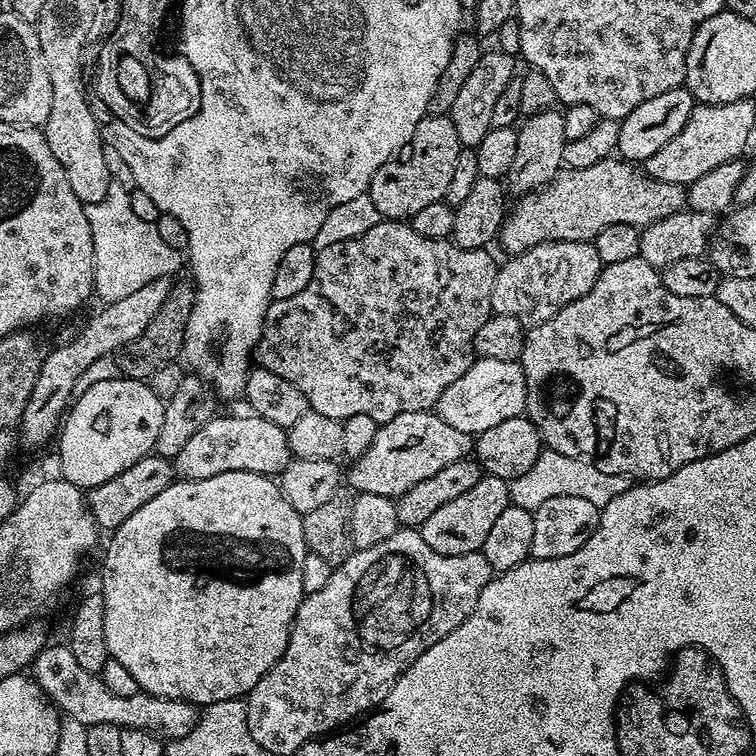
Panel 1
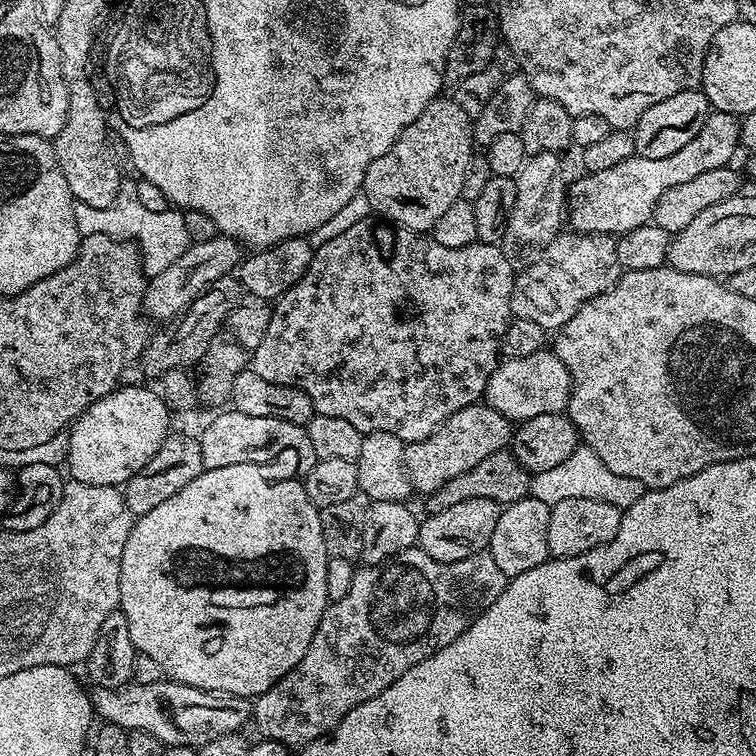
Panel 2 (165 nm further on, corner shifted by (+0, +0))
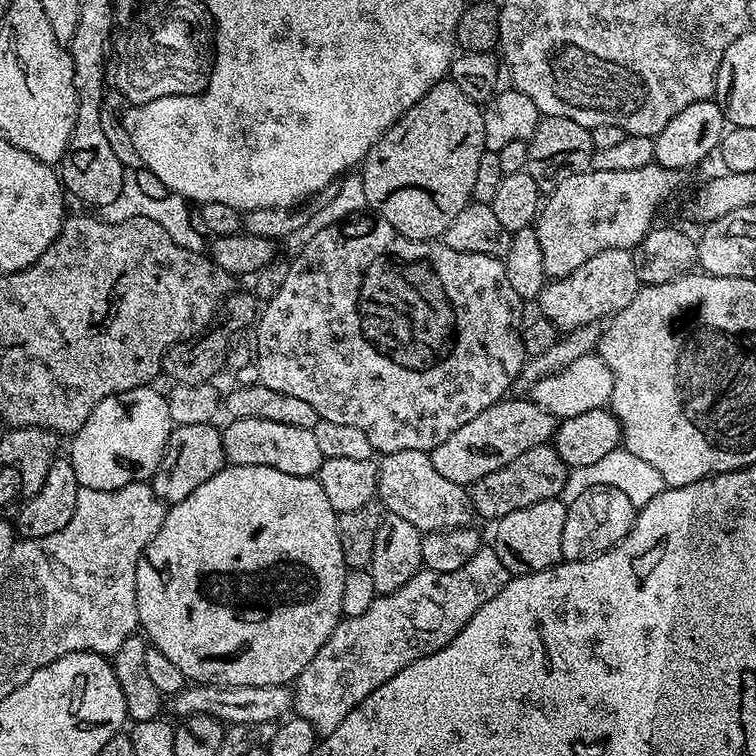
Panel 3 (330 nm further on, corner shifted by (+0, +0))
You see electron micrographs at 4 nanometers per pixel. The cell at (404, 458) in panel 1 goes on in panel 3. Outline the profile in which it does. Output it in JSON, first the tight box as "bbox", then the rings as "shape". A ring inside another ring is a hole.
{"bbox":[430,398,557,486],"shape":[[[505,398],[494,406],[482,410],[475,418],[470,418],[466,426],[458,426],[446,442],[433,448],[430,455],[434,462],[434,470],[442,474],[449,482],[471,486],[478,478],[486,478],[486,474],[494,474],[494,470],[502,470],[506,462],[514,462],[518,454],[526,454],[526,450],[534,450],[534,446],[549,443],[555,437],[557,417],[551,416],[542,406],[538,406],[530,398],[512,400]]]}

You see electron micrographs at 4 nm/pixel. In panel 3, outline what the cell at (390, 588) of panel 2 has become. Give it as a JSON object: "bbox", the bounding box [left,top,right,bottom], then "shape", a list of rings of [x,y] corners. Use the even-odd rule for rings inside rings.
{"bbox":[294,546,510,737],"shape":[[[482,546],[466,562],[466,566],[458,566],[458,570],[449,572],[429,572],[421,570],[406,582],[406,586],[398,586],[385,596],[377,595],[376,601],[366,610],[366,614],[358,614],[341,619],[339,626],[326,638],[322,650],[310,658],[310,662],[302,670],[302,674],[294,681],[294,712],[301,716],[321,737],[326,737],[382,682],[390,682],[398,670],[406,670],[410,662],[418,662],[418,658],[426,658],[426,654],[434,654],[442,650],[460,633],[502,590],[508,585],[510,574],[506,566],[502,566],[502,558],[498,558],[495,547]]]}

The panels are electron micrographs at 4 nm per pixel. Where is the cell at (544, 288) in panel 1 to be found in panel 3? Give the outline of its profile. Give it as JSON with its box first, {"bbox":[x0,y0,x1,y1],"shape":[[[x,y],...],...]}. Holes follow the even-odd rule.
{"bbox":[538,249,641,332],"shape":[[[629,249],[602,250],[602,254],[594,254],[594,258],[582,262],[574,274],[566,274],[566,278],[557,280],[549,279],[545,283],[538,297],[539,315],[549,320],[557,330],[573,332],[578,326],[604,322],[617,312],[626,310],[626,306],[630,306],[630,302],[634,302],[640,293],[641,287]]]}

